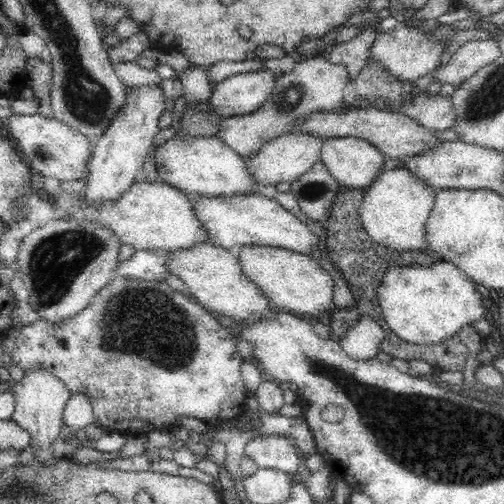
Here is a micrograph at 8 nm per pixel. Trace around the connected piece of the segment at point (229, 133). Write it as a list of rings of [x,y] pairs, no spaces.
[[[317,53],[313,59],[308,59],[298,63],[290,72],[284,73],[275,83],[272,94],[264,101],[264,104],[254,112],[233,116],[230,118],[222,118],[220,123],[220,134],[218,137],[224,144],[228,145],[240,158],[244,161],[252,160],[260,148],[264,148],[264,144],[280,138],[280,136],[288,136],[297,132],[294,128],[298,128],[308,116],[318,114],[318,112],[336,112],[340,109],[341,102],[344,101],[345,90],[350,86],[350,78],[343,66],[334,66],[326,59],[320,57]]]

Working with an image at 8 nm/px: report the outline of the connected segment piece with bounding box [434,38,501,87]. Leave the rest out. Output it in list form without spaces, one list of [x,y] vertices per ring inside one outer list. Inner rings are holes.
[[[472,40],[462,45],[441,69],[436,71],[435,79],[443,84],[462,85],[466,79],[492,64],[501,55],[499,43],[488,40]]]

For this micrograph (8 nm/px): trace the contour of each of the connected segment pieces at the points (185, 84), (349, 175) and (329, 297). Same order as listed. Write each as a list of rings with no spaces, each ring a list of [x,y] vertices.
[[[190,63],[182,72],[178,73],[181,81],[184,95],[186,95],[186,103],[192,101],[202,101],[210,98],[213,88],[210,88],[211,72],[207,67],[200,66],[196,63]]]
[[[332,138],[322,146],[322,163],[344,189],[365,190],[384,167],[385,154],[368,140]]]
[[[244,246],[235,252],[238,255],[242,271],[246,273],[248,279],[256,283],[268,295],[268,299],[275,304],[278,310],[286,311],[298,317],[312,316],[316,320],[327,319],[326,312],[330,312],[334,308],[334,284],[336,281],[332,278],[332,274],[320,267],[316,260],[291,250],[266,246]]]

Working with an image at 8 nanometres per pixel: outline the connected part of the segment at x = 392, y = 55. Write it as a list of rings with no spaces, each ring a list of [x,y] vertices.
[[[403,27],[400,30],[385,31],[376,35],[370,48],[370,55],[378,63],[382,63],[401,83],[415,84],[422,76],[426,76],[428,72],[436,69],[443,50],[444,48],[441,48],[439,44],[429,40],[426,28],[408,29],[408,27]]]

